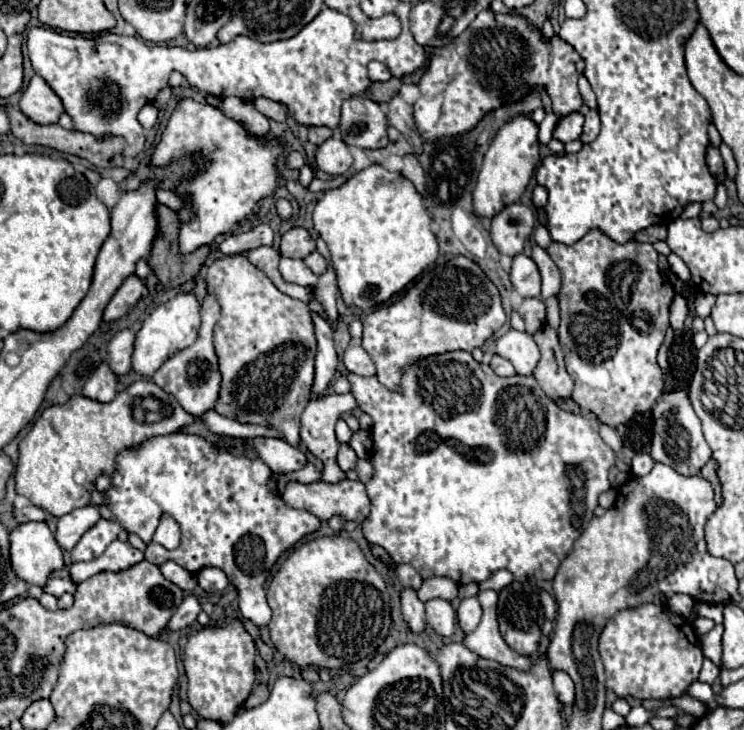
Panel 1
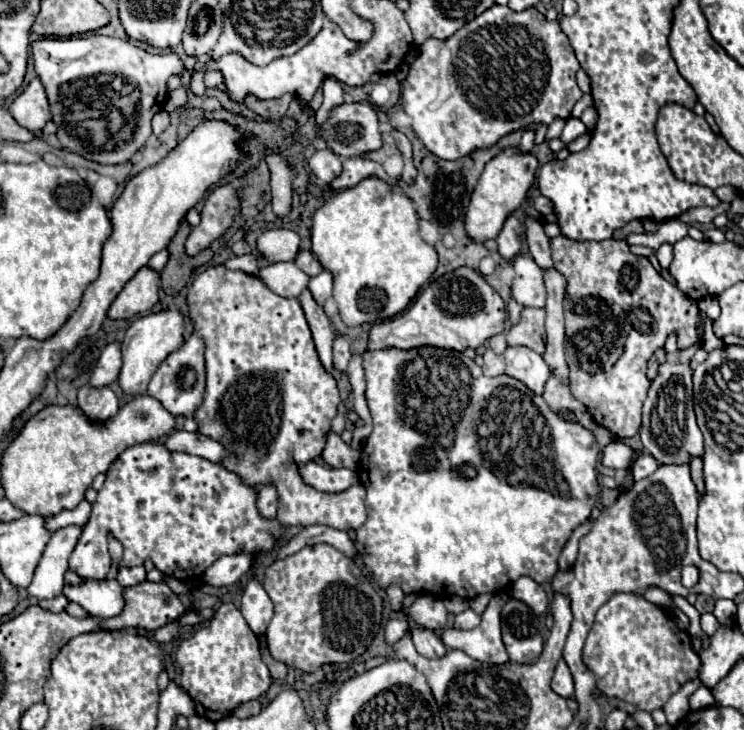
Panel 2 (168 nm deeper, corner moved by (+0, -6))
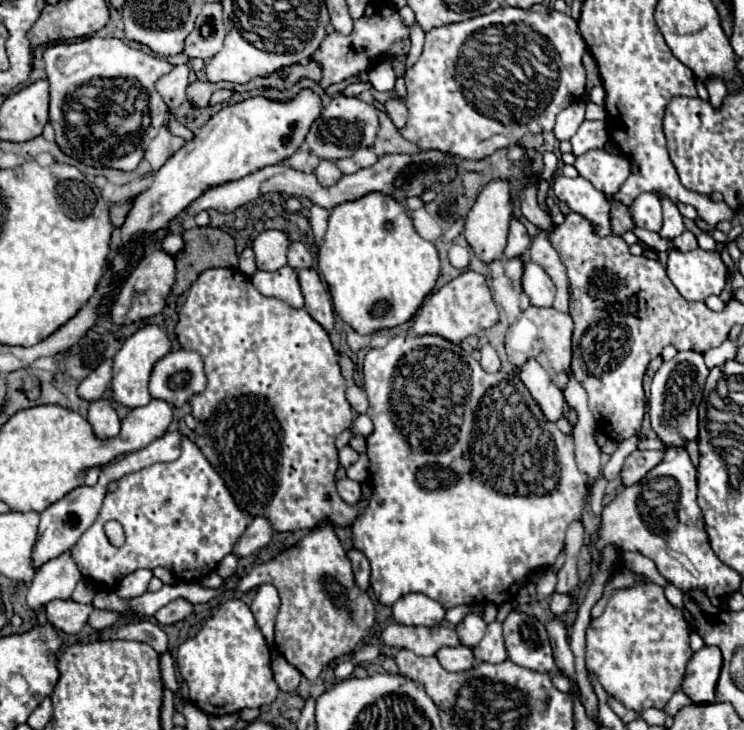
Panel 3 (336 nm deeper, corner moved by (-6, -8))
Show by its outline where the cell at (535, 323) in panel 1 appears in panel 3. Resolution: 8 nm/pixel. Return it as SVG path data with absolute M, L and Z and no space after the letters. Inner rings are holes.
M528 306L518 320L508 328L506 334L506 354L508 362L512 364L514 372L518 374L522 370L522 364L526 360L534 358L542 368L546 368L548 376L558 384L560 390L566 388L568 376L570 376L570 360L572 360L572 318L564 312L558 312L554 308L538 308Z

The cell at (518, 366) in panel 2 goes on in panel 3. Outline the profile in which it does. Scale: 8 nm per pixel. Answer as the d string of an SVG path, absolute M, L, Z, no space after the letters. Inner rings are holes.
M528 360L518 376L530 390L532 398L538 402L546 420L558 422L564 416L566 400L562 396L562 390L550 380L546 370L536 360Z

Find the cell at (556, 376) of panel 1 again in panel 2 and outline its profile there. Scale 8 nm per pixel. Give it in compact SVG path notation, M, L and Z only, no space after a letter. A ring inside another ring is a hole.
M554 372L550 374L550 378L548 378L546 386L544 386L544 394L542 394L542 396L544 396L546 404L548 404L554 412L570 410L570 412L576 414L576 420L578 420L582 426L598 426L598 424L592 420L592 416L588 414L586 406L580 404L580 402L574 398L570 386L564 384Z

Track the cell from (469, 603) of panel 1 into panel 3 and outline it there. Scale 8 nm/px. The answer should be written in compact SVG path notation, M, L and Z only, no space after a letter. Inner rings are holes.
M468 614L458 626L456 626L456 632L458 632L458 638L464 646L478 646L478 642L482 640L484 632L486 632L486 624L480 616L476 614Z

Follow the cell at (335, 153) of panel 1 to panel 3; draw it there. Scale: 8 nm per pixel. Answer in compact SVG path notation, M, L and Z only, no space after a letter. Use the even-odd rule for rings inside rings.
M322 160L320 166L314 170L314 174L316 174L318 182L322 186L326 186L326 188L328 186L334 186L342 178L342 172L336 168L336 164L332 160Z

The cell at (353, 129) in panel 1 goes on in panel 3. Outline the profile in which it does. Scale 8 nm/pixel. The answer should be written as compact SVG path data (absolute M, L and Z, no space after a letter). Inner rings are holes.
M338 94L332 98L330 106L324 108L324 112L314 120L310 126L310 132L306 136L306 144L310 148L310 154L326 160L340 160L350 158L356 148L360 146L372 146L378 132L378 112L372 104L366 104L358 98L346 98L344 94Z

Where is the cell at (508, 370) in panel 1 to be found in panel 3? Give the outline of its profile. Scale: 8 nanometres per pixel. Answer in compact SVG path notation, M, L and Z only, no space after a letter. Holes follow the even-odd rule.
M486 344L480 352L482 352L482 358L480 358L482 368L484 368L486 372L498 372L498 370L500 370L500 358L498 358L496 350L494 350L490 344Z

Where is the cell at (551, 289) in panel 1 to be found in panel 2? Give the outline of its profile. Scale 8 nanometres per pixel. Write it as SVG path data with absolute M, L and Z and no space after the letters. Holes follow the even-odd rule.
M528 218L526 220L526 244L528 250L534 258L534 262L542 268L542 270L550 270L554 266L552 258L550 258L550 246L548 246L548 236L544 234L544 228L538 220Z

